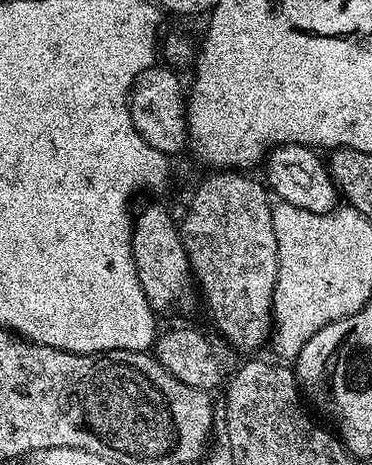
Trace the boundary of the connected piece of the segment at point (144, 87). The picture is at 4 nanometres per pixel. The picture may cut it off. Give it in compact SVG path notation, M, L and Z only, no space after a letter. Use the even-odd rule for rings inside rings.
M155 66L144 70L130 88L130 123L144 138L148 146L174 158L177 152L187 151L188 129L186 126L187 93L182 80L170 66ZM162 67L162 68L161 68Z

